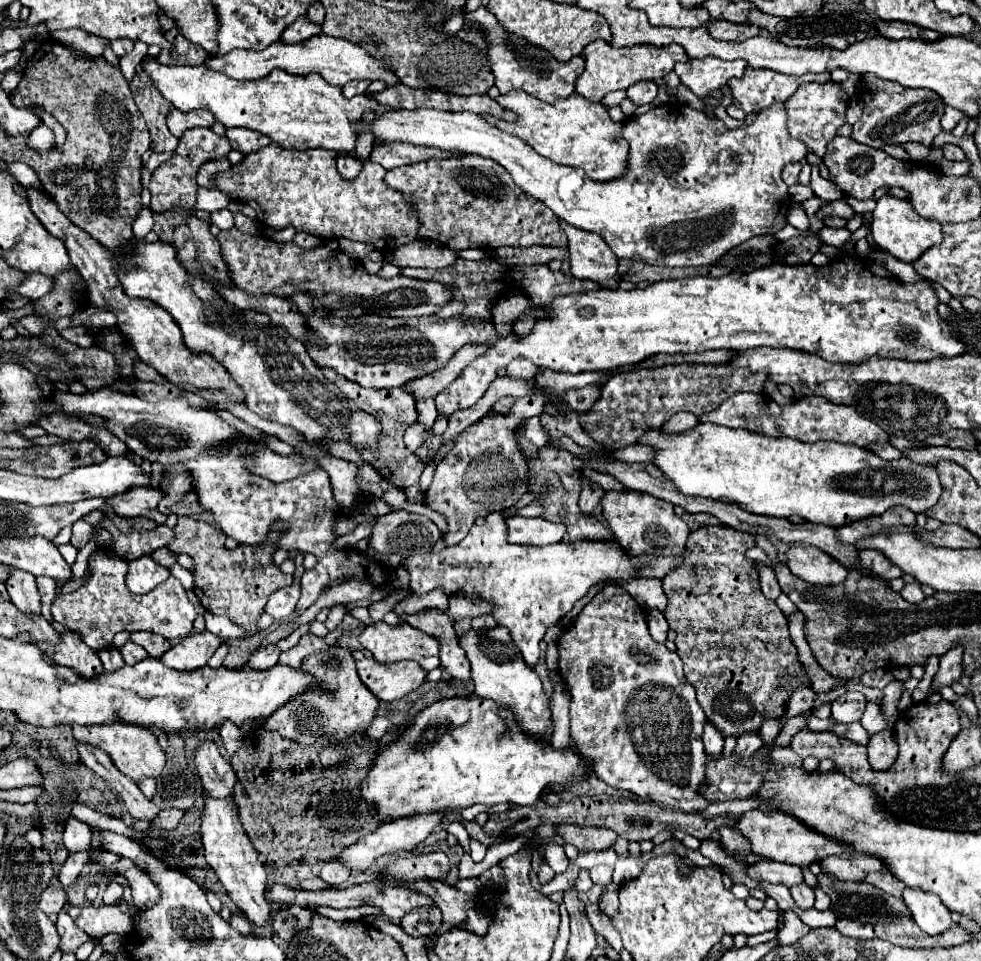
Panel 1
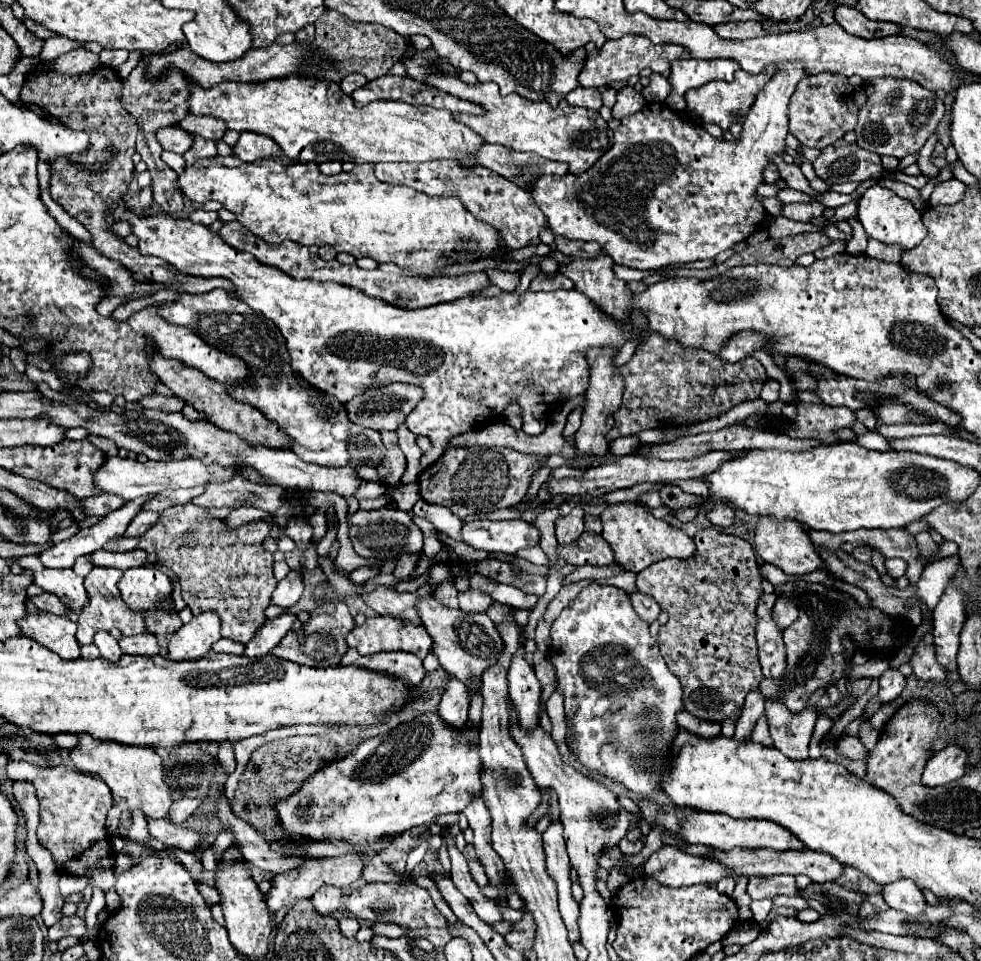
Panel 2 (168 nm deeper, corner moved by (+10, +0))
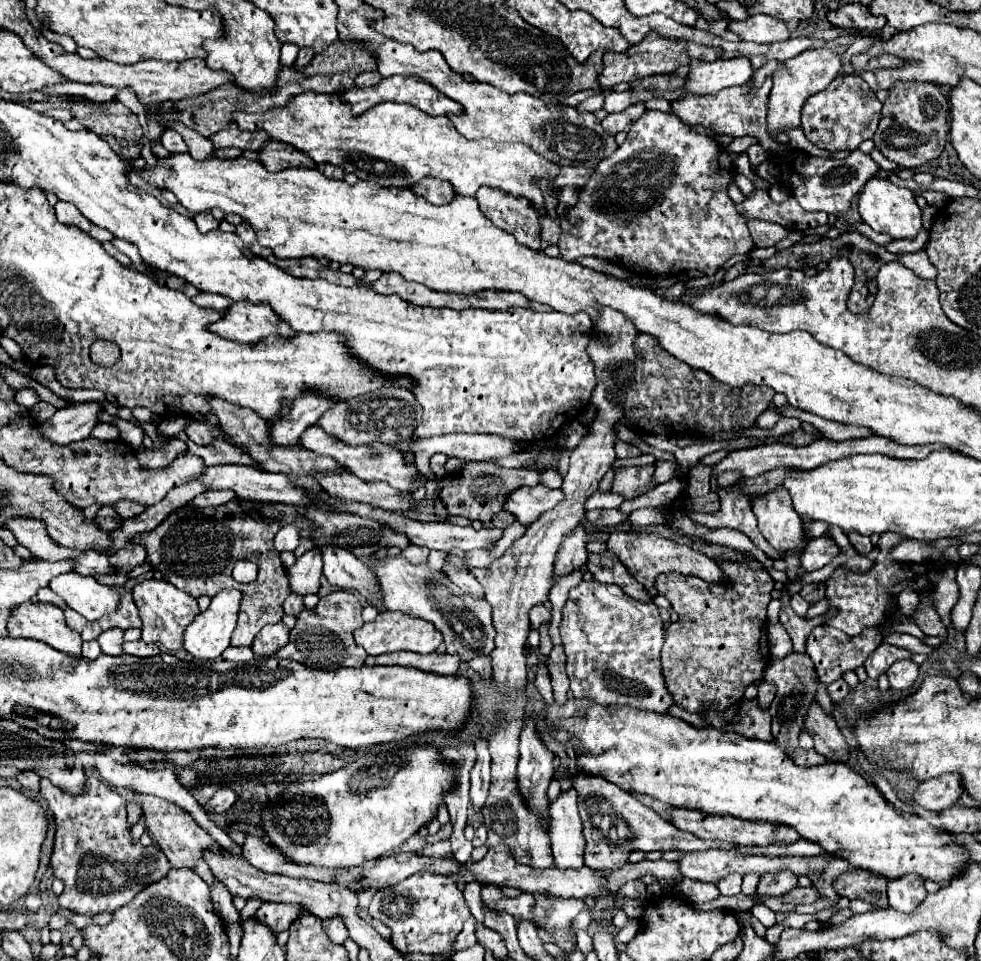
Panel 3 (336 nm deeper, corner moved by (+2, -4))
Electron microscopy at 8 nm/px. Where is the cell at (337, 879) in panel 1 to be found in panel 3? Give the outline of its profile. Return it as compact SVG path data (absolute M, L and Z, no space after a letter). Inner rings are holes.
M324 920L322 926L324 926L330 942L334 942L334 944L344 944L344 940L348 938L346 936L346 926L342 924L342 920Z

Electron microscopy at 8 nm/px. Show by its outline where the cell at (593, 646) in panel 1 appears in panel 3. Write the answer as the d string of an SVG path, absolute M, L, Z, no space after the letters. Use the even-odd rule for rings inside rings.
M580 582L570 590L562 610L560 636L574 698L592 698L602 706L626 704L660 714L672 704L660 674L664 628L656 604L630 600L614 584Z

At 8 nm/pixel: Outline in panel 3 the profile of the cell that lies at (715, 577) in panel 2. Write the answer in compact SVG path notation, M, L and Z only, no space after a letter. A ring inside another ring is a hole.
M720 560L720 568L726 576L726 584L706 584L696 576L666 574L656 580L658 592L670 600L678 612L678 622L670 624L664 632L664 646L660 654L662 676L666 688L676 706L686 712L704 712L706 708L726 710L730 704L744 698L744 690L752 682L762 682L762 674L770 662L770 650L766 640L766 606L774 580L766 570L750 570L746 562Z

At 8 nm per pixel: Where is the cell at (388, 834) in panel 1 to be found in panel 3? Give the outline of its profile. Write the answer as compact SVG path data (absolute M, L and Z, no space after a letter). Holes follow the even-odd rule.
M264 902L258 910L254 920L268 926L274 934L280 934L290 928L290 924L298 918L302 910L300 904L284 904L284 902Z

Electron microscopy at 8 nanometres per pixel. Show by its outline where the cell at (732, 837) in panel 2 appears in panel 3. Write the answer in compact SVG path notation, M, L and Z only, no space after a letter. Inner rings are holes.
M670 808L670 814L666 820L680 830L702 836L704 840L730 840L738 846L787 846L800 838L796 830L784 824L748 822L748 820L736 820L734 816L710 816L706 812L698 812L698 810L690 810L690 808Z

